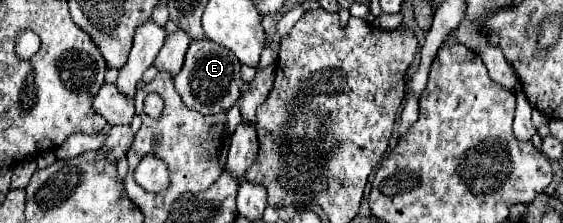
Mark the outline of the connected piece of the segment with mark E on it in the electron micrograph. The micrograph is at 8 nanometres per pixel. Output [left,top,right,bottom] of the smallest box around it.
[175,38,241,114]

